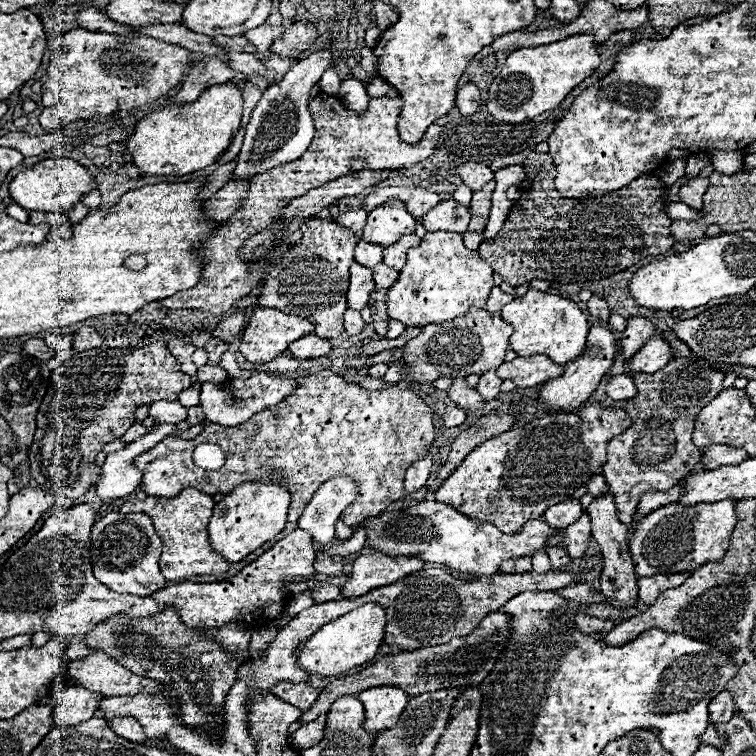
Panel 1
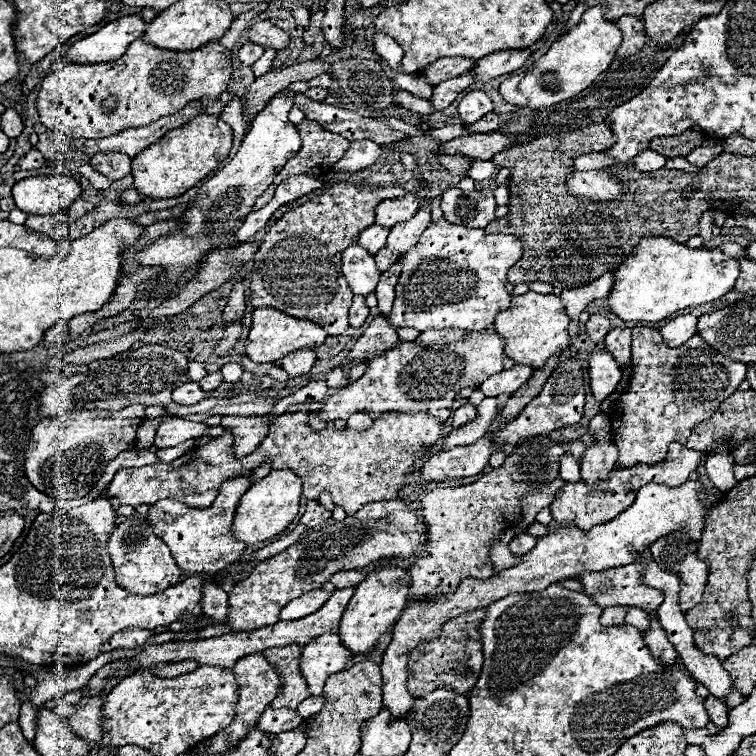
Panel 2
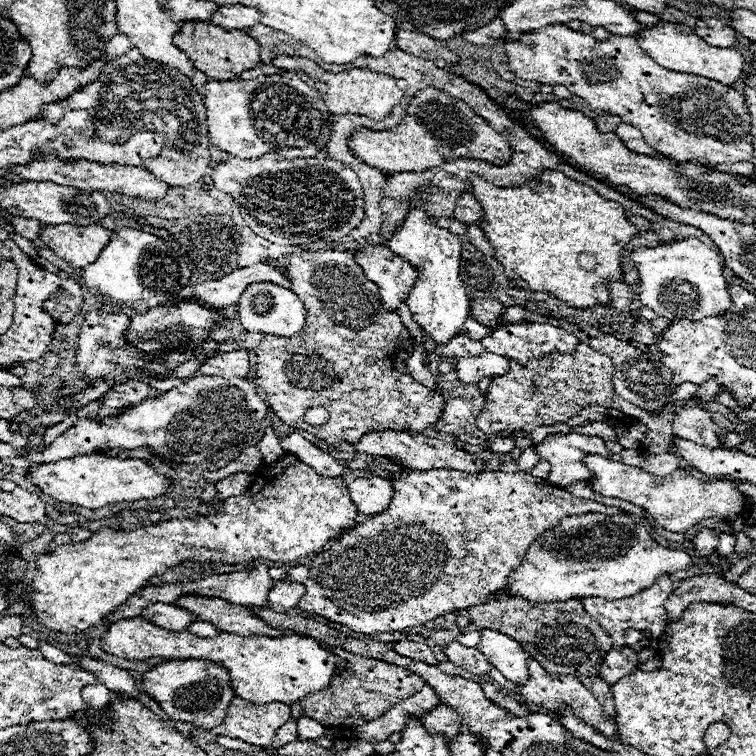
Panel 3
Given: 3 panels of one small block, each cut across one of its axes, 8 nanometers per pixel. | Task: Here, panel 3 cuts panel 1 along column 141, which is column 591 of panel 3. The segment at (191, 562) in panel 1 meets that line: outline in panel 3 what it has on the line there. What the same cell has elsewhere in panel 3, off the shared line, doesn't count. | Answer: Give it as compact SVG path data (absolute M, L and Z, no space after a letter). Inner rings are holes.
M410 470L394 472L388 478L394 486L390 506L362 524L356 524L352 530L330 542L328 550L314 556L310 576L304 582L306 594L298 602L298 608L310 614L324 616L354 632L370 636L380 632L400 632L442 614L490 602L494 592L506 586L510 570L520 566L528 544L538 538L538 534L558 524L564 516L586 512L600 512L608 516L620 514L618 508L578 498L524 472L468 474L460 470Z

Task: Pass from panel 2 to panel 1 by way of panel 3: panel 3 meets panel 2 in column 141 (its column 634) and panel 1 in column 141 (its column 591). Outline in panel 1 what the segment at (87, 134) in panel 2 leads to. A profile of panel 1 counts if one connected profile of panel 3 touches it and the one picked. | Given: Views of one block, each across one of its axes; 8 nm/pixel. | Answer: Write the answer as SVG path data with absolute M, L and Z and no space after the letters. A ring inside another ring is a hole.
M86 28L70 30L52 52L44 86L58 102L42 110L40 124L46 130L64 128L74 120L88 120L96 114L112 114L154 102L184 78L188 62L190 52L186 48L156 38L118 36Z

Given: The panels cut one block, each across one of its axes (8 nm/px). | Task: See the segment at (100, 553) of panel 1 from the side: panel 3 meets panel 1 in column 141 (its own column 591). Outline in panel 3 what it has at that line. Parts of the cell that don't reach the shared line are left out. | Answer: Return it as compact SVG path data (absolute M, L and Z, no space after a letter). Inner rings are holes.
M580 514L580 516L566 516L556 528L540 534L530 546L522 560L522 564L510 572L506 580L506 588L502 594L524 598L528 602L560 602L568 598L586 598L586 596L600 596L606 600L628 598L644 588L648 588L658 576L674 574L678 570L692 568L692 556L682 550L668 550L654 542L650 532L642 522L636 522L632 516L626 514Z

